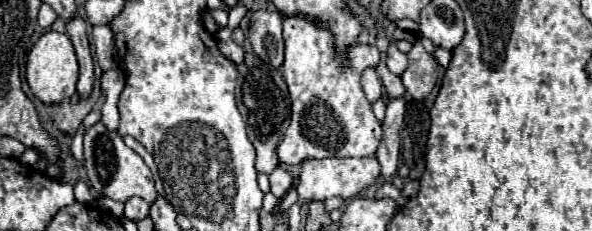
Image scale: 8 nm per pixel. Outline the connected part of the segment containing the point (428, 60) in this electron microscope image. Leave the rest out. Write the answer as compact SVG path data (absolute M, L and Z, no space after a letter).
M419 41L413 43L407 57L409 57L409 67L401 75L401 81L403 81L405 89L407 89L407 93L415 101L423 101L431 93L431 89L435 87L437 61L433 59L431 53L427 53L423 49L423 45Z

